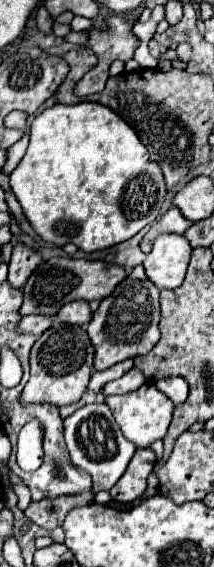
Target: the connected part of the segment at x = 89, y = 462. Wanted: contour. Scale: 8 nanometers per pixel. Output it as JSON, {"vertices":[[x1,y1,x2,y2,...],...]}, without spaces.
{"vertices":[[87,404,65,418,63,426,71,462,91,476,93,492,97,494,101,490,111,490,111,486,123,476,129,460,137,450,137,446,121,434,111,410,105,404]]}

